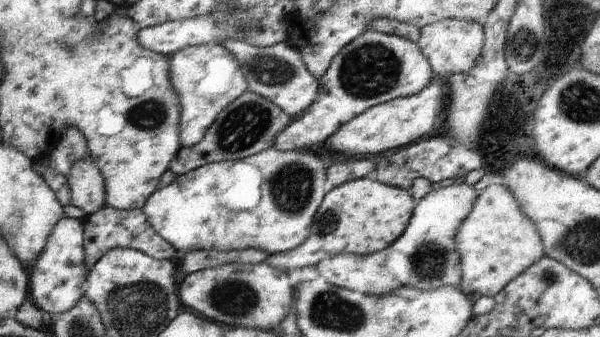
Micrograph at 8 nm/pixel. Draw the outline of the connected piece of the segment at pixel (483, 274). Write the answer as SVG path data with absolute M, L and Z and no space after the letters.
M505 184L486 186L455 233L457 253L461 255L462 282L459 289L474 302L480 297L496 296L510 281L545 256L543 241L533 223L521 211L517 199Z

